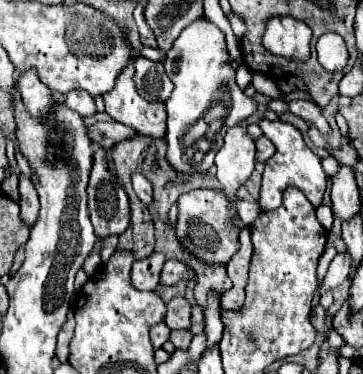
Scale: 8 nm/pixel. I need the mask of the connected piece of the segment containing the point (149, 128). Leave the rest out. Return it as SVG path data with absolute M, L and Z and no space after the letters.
M130 46L130 50L132 50L132 62L128 62L128 66L118 74L116 86L114 86L108 94L104 94L106 112L108 112L116 122L122 122L122 124L126 124L126 126L132 126L134 130L138 130L138 132L142 132L142 134L146 134L146 136L164 136L164 134L166 134L166 110L164 110L164 102L146 102L146 100L138 94L136 82L134 82L134 62L136 62L136 52L134 52L132 46Z

